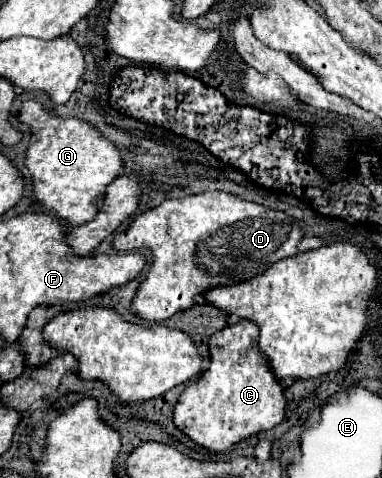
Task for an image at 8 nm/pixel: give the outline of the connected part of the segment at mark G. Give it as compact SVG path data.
M35 99L23 103L19 119L31 125L33 133L25 165L31 171L35 203L47 211L55 211L57 217L73 227L91 221L105 199L107 185L123 173L123 151L87 121L75 117L63 119Z

